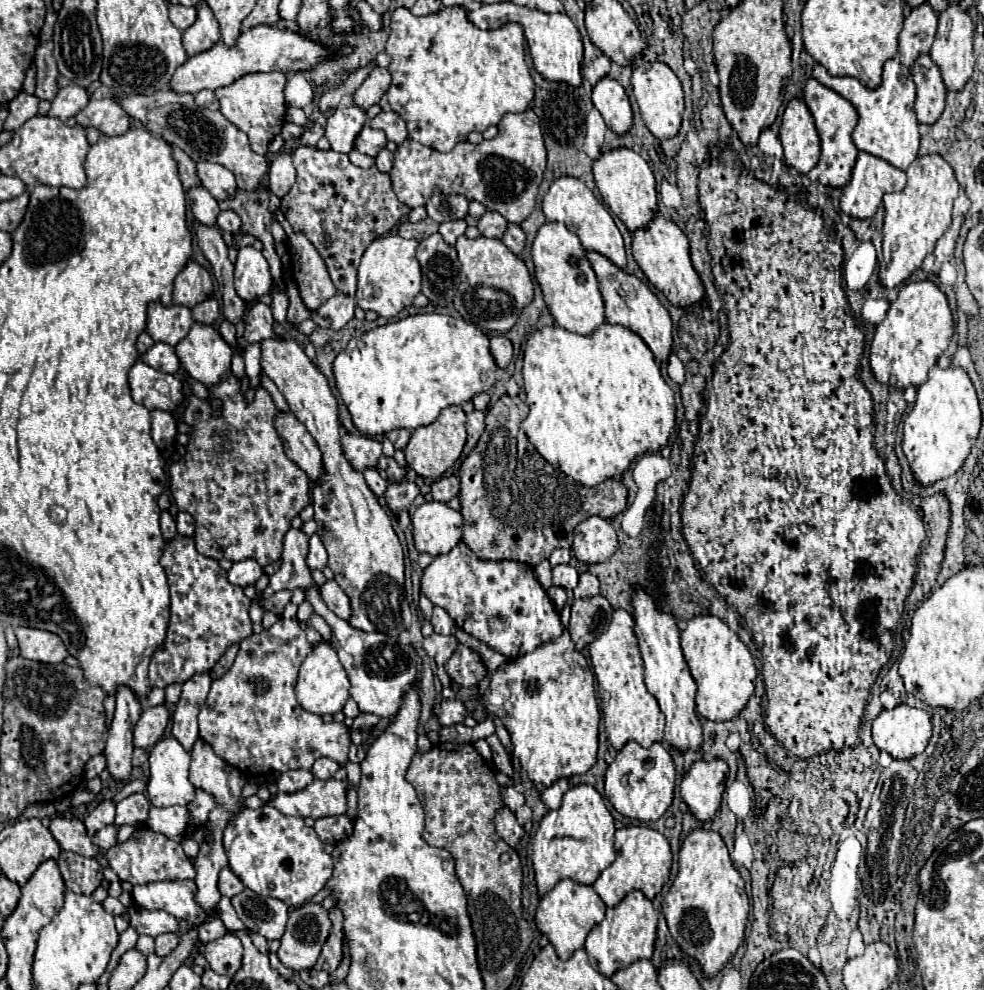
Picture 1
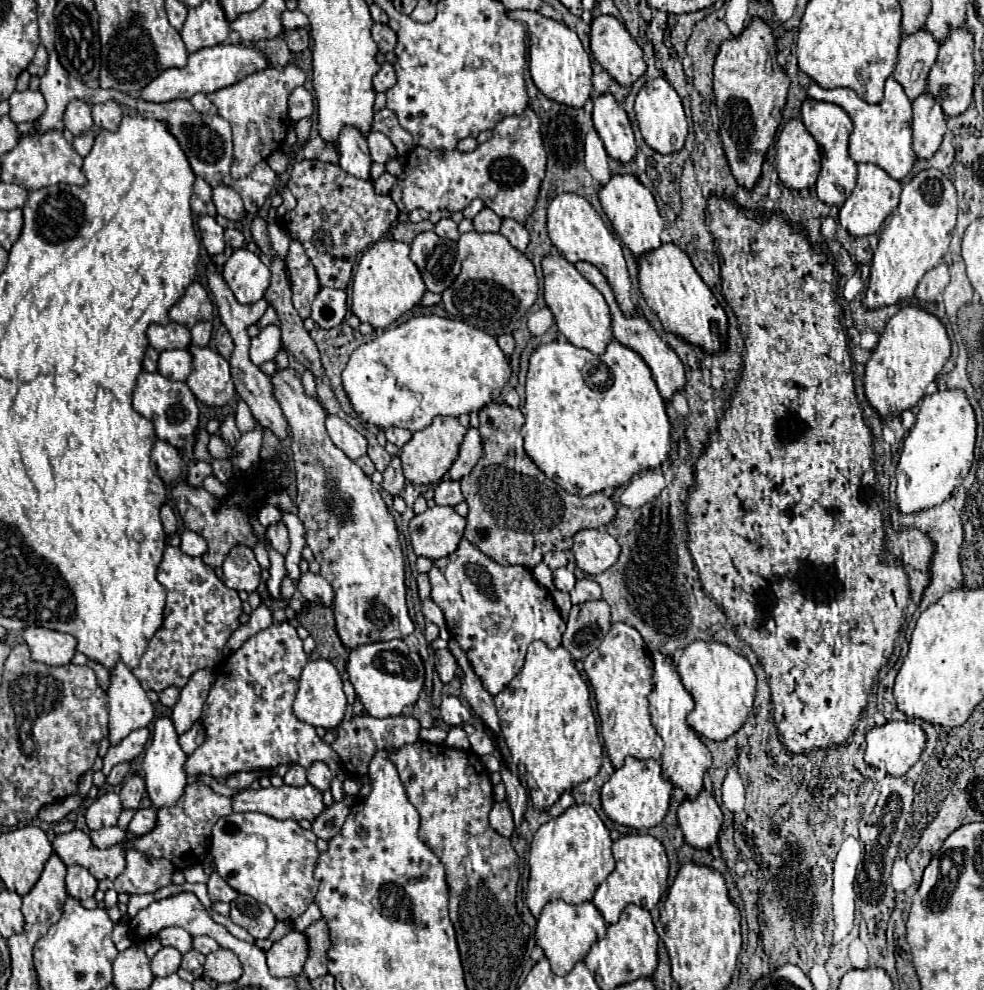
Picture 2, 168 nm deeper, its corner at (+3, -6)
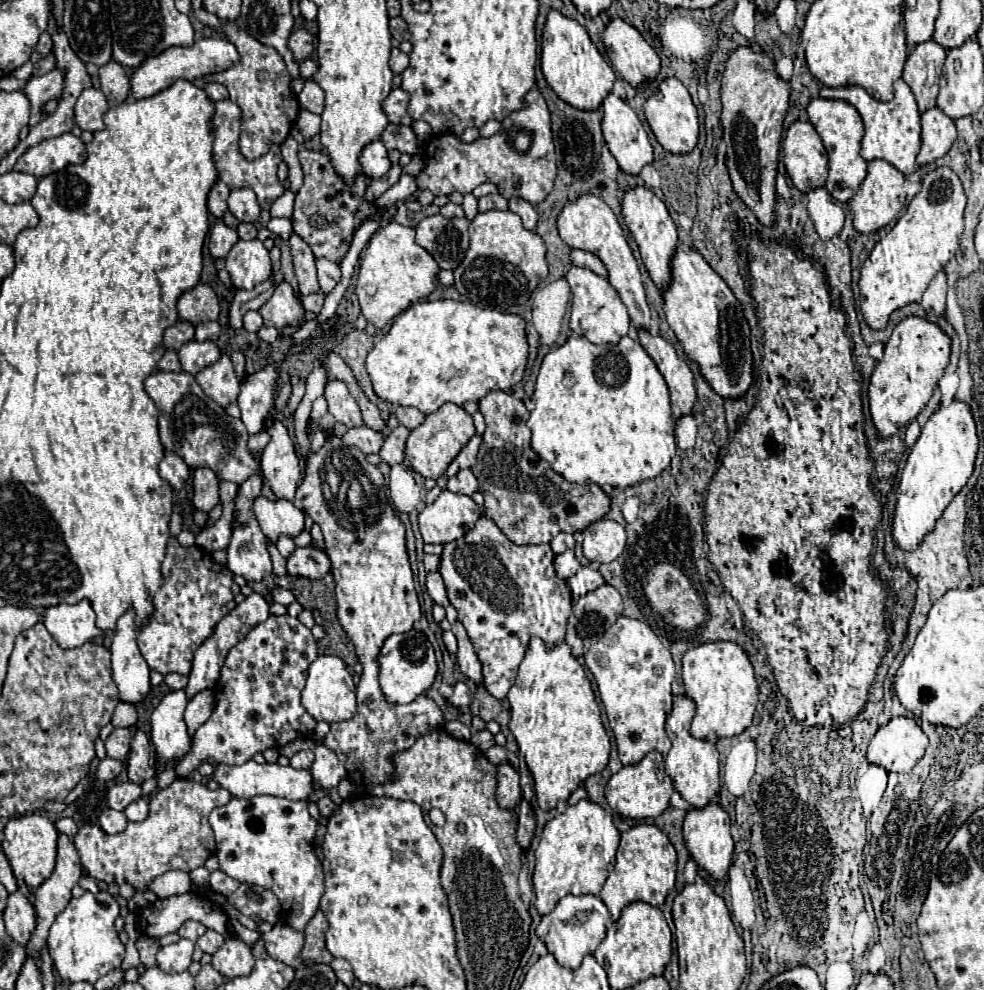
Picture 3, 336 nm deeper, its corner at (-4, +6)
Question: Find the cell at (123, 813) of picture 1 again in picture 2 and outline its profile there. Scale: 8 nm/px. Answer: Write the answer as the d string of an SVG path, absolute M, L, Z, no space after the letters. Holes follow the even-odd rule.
M133 775L125 781L125 785L119 791L119 797L123 801L123 809L137 809L141 803L141 797L145 793L145 781L141 775Z

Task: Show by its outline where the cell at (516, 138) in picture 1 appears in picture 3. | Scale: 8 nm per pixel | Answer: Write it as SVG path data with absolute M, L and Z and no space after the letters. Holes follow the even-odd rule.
M534 87L526 95L528 107L510 113L502 121L502 129L484 139L464 143L456 135L438 135L426 143L426 167L416 175L418 191L430 189L434 195L450 195L460 191L472 193L482 183L494 183L504 199L522 197L538 205L550 191L556 179L556 155L550 131L550 111L544 97Z

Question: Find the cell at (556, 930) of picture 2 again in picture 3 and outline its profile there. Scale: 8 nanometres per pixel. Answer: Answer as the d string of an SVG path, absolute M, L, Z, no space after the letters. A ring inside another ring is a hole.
M566 895L548 915L542 917L536 933L562 967L576 969L584 955L594 953L606 937L606 923L610 923L610 911L598 895Z

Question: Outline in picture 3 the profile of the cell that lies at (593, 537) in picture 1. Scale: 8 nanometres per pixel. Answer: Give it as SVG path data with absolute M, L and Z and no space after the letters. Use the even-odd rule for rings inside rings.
M600 519L588 525L584 531L584 557L588 561L610 563L614 561L626 545L626 531L620 523L610 519Z

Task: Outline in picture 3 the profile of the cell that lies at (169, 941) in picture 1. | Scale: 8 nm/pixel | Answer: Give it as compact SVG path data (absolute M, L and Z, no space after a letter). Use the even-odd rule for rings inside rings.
M180 939L172 945L160 947L160 951L156 955L156 963L166 973L186 971L192 963L192 951L194 951L194 943L188 939Z

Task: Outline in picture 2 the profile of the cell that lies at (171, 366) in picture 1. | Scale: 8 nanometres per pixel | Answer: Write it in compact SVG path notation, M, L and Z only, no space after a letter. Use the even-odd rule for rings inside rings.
M173 349L173 351L163 351L159 355L159 373L163 377L171 377L173 381L187 381L191 373L193 357L187 349Z

